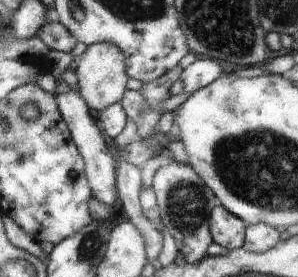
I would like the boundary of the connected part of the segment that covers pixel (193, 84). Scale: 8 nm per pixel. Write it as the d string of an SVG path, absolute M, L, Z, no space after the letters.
M206 56L198 57L194 63L181 71L179 79L184 84L183 93L191 93L210 85L215 79L222 76L222 68L215 59Z

